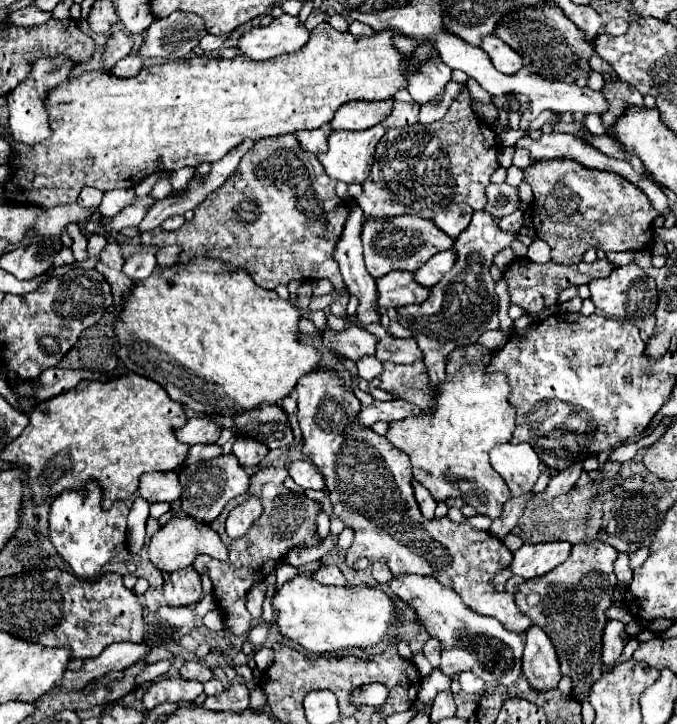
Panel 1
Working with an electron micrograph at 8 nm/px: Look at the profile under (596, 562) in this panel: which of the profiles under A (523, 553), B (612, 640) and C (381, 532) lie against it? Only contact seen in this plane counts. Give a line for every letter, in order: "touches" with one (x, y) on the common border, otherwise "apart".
A: touches (553, 568)
B: touches (602, 643)
C: touches (521, 610)

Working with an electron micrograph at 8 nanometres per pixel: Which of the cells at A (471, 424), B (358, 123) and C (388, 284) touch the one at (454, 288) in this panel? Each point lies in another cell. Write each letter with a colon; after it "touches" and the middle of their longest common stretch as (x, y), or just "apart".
A: touches (445, 372)
B: apart
C: touches (417, 303)

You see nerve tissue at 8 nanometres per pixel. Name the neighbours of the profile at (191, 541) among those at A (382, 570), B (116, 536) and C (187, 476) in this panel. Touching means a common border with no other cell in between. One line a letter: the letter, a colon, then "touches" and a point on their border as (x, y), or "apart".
A: apart
B: apart
C: touches (195, 519)

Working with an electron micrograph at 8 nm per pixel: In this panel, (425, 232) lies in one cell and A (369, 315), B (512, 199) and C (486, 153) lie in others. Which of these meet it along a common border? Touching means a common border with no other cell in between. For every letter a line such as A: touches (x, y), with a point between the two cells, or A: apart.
A: touches (362, 252)
B: apart
C: touches (400, 215)

